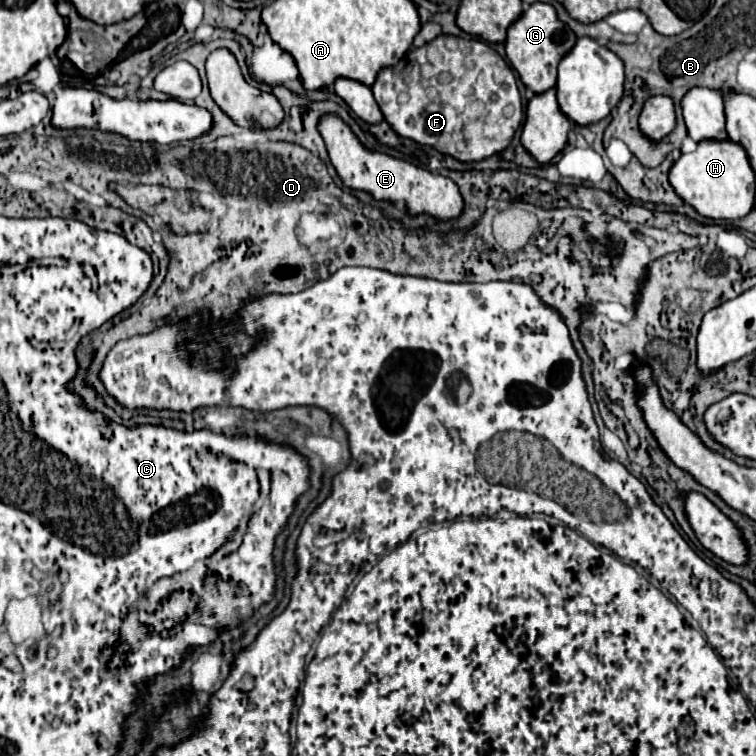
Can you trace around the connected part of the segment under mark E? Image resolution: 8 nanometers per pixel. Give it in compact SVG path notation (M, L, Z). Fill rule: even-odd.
M325 115L319 123L319 131L321 131L321 137L325 139L329 159L331 159L331 163L333 163L333 167L335 167L335 171L341 177L345 187L365 191L375 201L395 203L395 201L403 199L405 207L411 215L429 213L435 219L461 217L465 203L463 203L463 197L459 193L459 187L451 179L447 179L439 173L429 173L429 171L415 167L403 159L395 159L391 155L365 149L359 143L359 139L353 135L353 131L337 115Z

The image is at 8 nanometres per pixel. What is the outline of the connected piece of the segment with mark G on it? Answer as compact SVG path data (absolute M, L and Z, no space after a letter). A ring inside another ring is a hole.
M533 3L519 21L509 27L505 49L507 59L513 69L519 73L519 79L533 93L545 93L557 83L557 65L559 61L573 49L577 43L577 35L567 29L565 23L557 19L557 13L547 3Z

